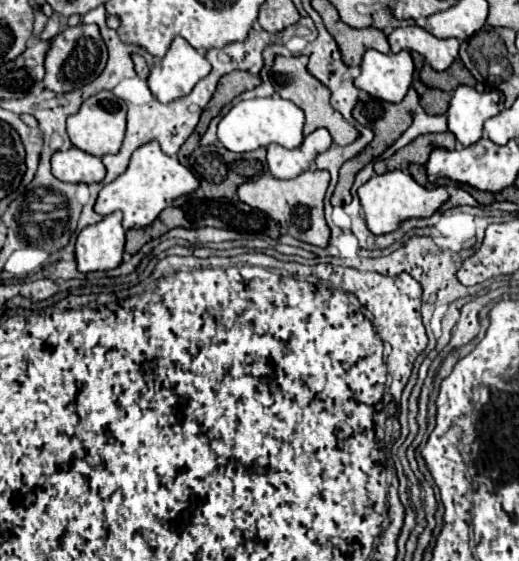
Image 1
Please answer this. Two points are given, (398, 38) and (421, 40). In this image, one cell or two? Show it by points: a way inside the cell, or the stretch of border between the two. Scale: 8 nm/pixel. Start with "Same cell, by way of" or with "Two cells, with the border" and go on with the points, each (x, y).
Same cell, by way of (409, 35)

